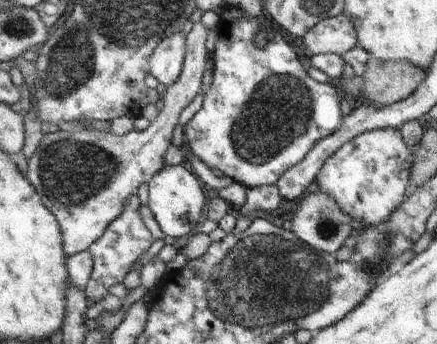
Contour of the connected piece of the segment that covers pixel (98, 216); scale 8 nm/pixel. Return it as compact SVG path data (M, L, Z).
M195 22L186 34L186 53L179 79L161 89L159 115L143 131L131 131L123 137L107 131L48 130L37 149L28 159L27 181L37 191L43 205L57 219L63 238L63 253L67 257L88 250L105 233L107 225L123 211L127 199L137 195L139 185L149 183L164 168L163 157L171 134L179 123L181 111L202 89L202 75L208 59L205 45L209 29Z

